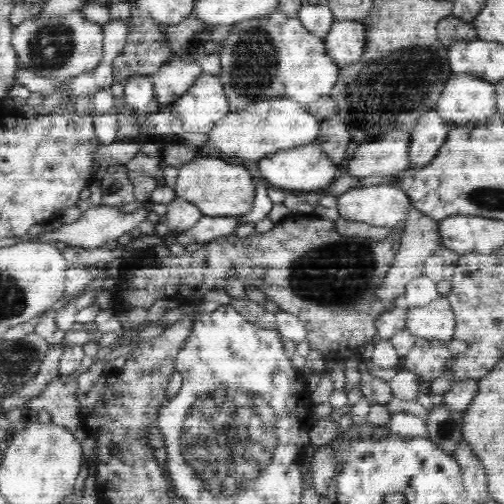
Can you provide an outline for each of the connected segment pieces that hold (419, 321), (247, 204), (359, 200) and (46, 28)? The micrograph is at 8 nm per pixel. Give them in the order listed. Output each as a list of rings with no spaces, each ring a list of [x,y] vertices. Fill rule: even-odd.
[[[440,295],[426,306],[408,308],[405,329],[416,339],[454,340],[457,317],[446,296]]]
[[[202,152],[179,167],[174,188],[178,197],[196,205],[204,216],[211,217],[236,218],[250,212],[256,194],[252,173],[245,165]]]
[[[380,184],[347,190],[337,198],[336,208],[344,220],[365,222],[376,227],[394,227],[405,220],[413,204],[404,189]]]
[[[80,11],[48,20],[39,20],[37,16],[23,20],[12,30],[12,46],[20,66],[29,68],[34,74],[57,80],[72,80],[98,66],[103,48],[102,25],[88,21]]]

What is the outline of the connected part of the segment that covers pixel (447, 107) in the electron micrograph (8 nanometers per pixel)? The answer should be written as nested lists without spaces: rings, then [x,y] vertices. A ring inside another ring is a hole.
[[[452,74],[436,102],[436,113],[450,128],[480,124],[497,112],[495,94],[493,82],[470,74]]]

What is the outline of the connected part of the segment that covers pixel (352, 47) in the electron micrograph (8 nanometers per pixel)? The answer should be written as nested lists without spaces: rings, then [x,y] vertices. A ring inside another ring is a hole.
[[[335,20],[323,38],[329,55],[337,65],[348,67],[357,63],[365,51],[367,28],[361,21]]]

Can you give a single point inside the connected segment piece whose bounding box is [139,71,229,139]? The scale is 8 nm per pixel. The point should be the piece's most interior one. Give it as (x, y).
(196, 111)

